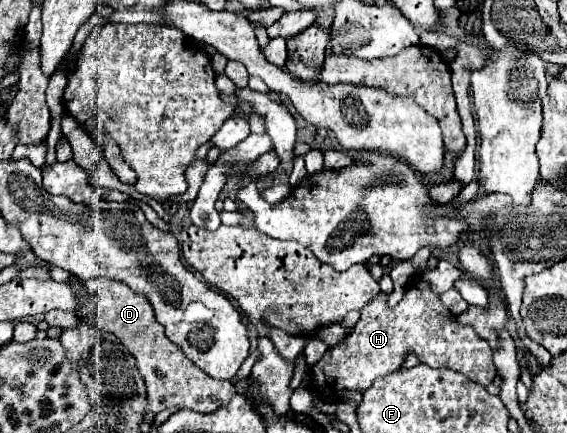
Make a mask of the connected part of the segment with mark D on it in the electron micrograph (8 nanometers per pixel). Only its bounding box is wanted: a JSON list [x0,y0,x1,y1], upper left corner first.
[79,278,235,414]

